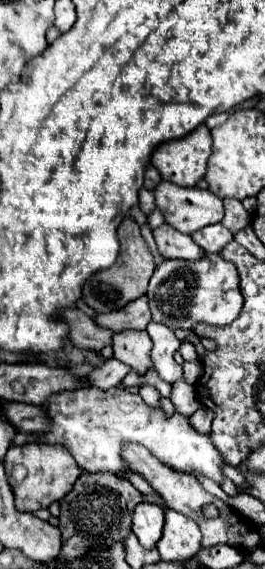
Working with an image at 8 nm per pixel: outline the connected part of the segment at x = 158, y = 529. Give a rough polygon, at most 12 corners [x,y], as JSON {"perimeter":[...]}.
{"perimeter":[[142,503],[134,511],[132,531],[144,549],[162,537],[164,509]]}

